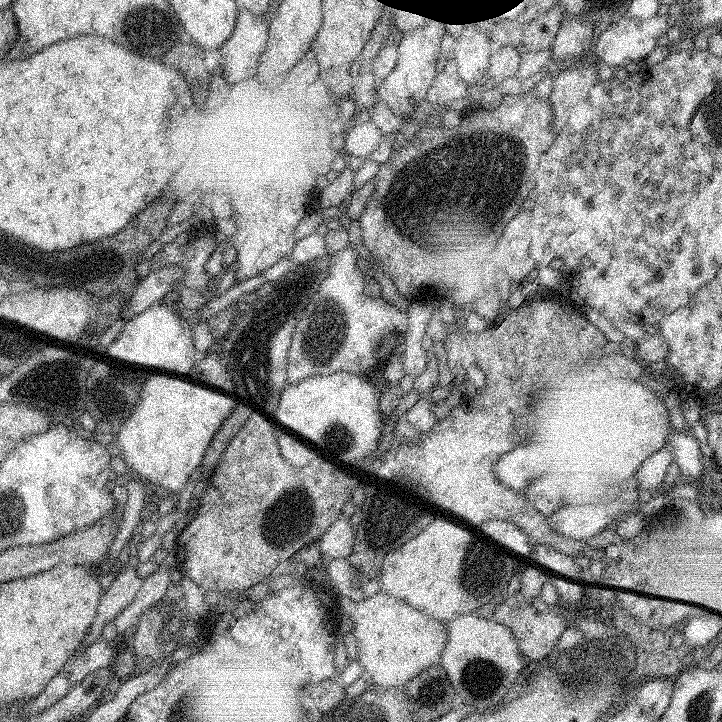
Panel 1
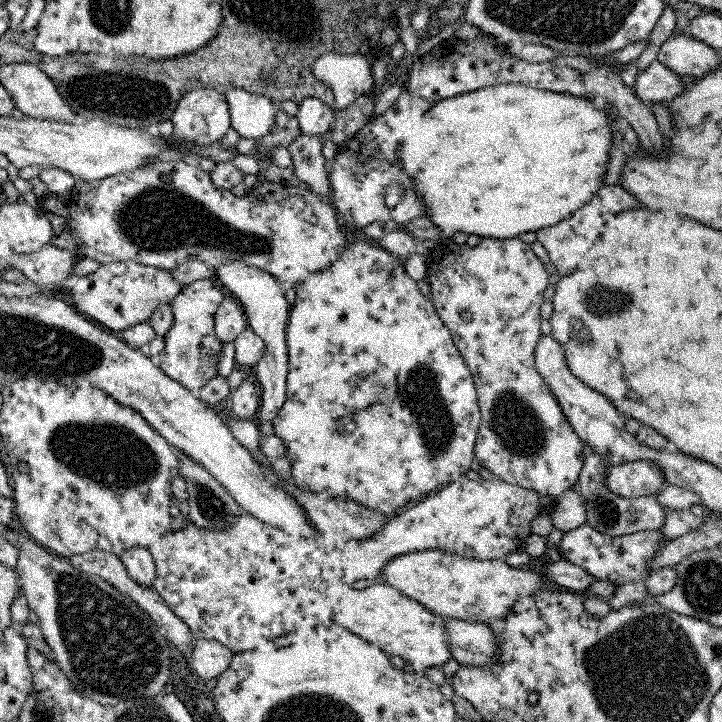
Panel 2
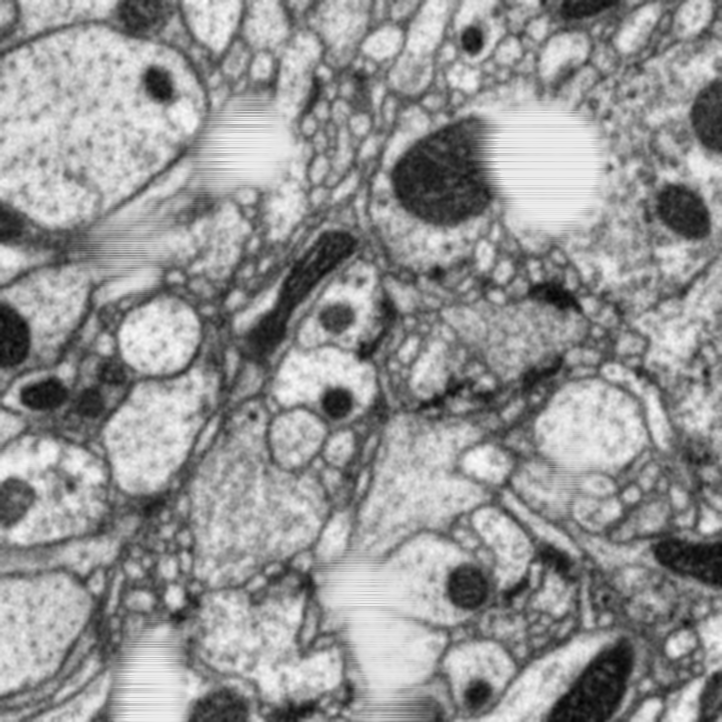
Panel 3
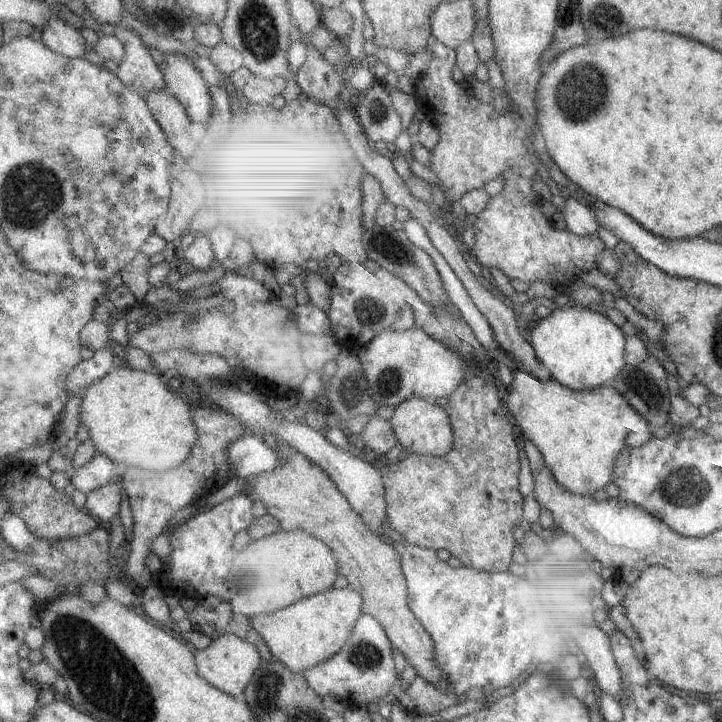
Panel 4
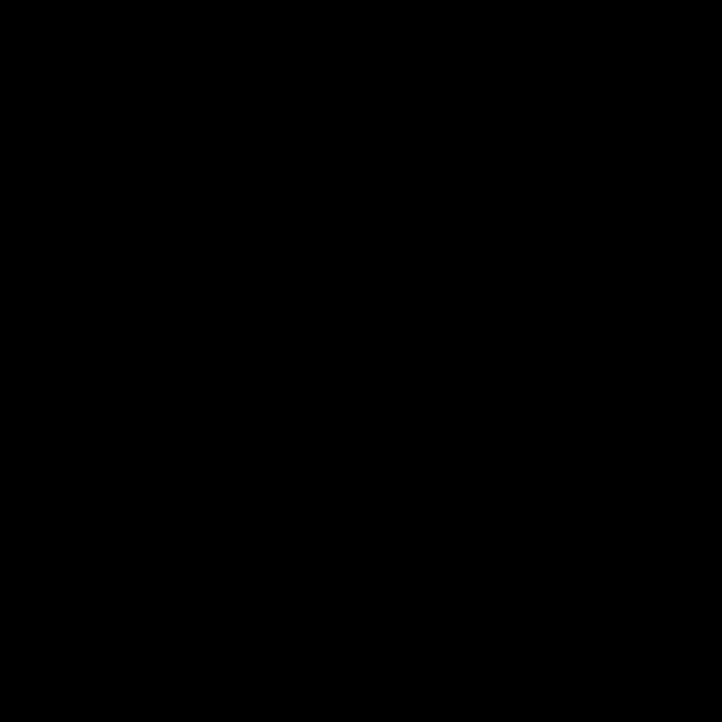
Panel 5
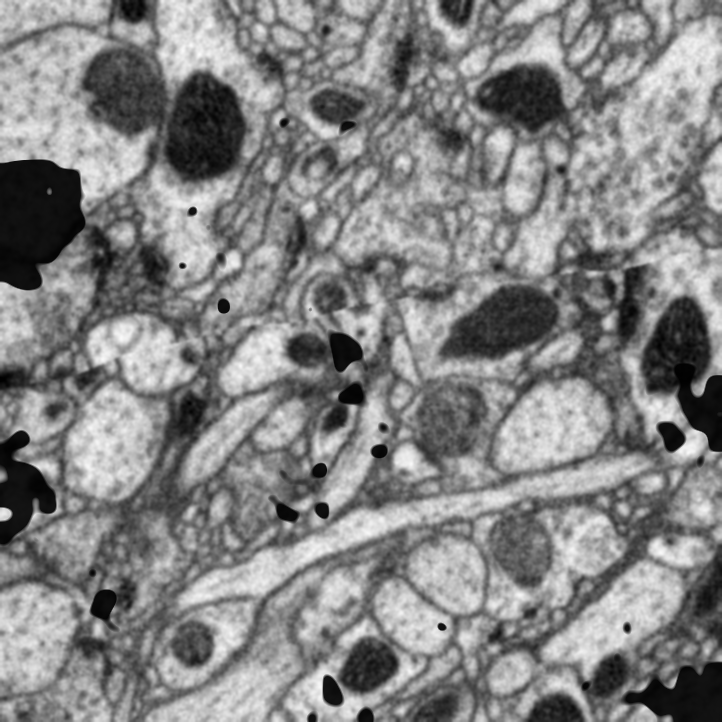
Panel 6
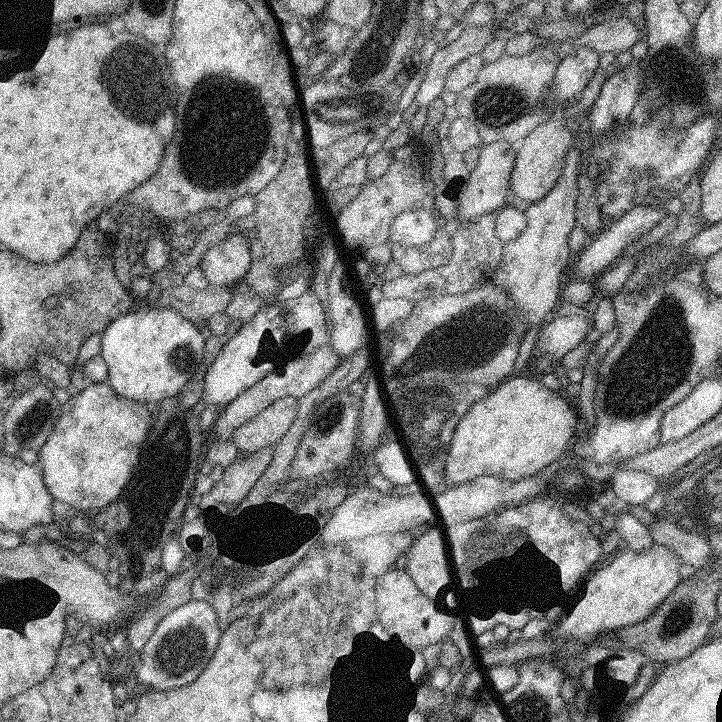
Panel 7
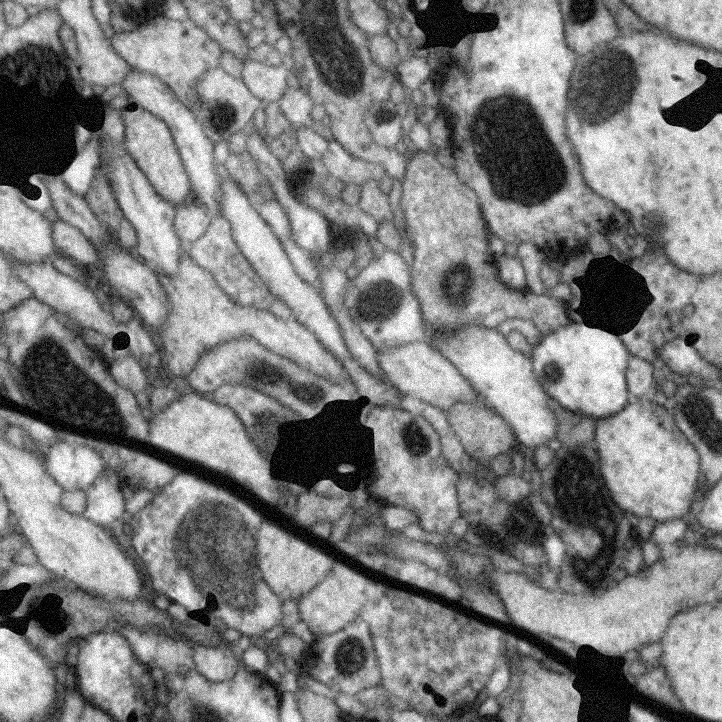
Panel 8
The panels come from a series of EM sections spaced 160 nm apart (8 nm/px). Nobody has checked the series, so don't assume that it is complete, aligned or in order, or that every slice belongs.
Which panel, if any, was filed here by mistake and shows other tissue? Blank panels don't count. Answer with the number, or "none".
2

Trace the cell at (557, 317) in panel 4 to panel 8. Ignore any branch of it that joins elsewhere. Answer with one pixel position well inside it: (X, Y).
(583, 366)

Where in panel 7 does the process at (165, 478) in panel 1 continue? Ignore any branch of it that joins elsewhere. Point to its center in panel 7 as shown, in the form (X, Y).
(90, 457)

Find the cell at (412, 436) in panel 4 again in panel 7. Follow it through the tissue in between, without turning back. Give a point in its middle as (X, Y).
(266, 429)

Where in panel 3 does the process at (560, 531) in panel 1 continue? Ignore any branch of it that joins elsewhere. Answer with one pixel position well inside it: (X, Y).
(596, 515)

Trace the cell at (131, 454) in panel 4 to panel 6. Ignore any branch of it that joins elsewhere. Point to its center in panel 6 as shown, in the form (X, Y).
(556, 421)

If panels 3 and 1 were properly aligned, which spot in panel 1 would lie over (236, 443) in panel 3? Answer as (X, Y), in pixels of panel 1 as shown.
(235, 439)

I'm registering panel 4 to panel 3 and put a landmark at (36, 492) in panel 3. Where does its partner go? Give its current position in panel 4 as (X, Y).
(673, 486)

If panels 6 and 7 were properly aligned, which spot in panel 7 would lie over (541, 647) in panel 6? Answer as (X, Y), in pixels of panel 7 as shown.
(515, 654)

